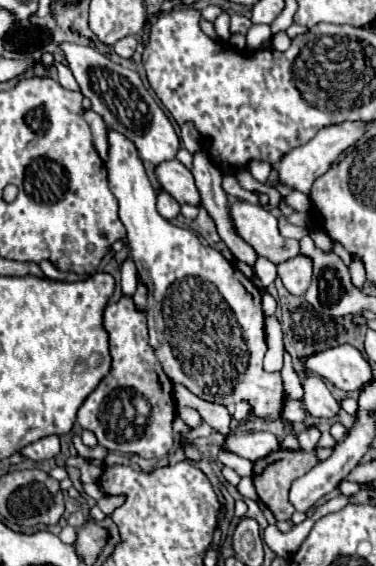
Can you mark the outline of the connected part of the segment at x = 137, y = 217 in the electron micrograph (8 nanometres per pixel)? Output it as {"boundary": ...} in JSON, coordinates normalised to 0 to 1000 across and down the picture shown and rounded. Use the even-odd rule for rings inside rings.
{"boundary":[[[287,233],[287,325],[319,364],[319,389],[335,399],[335,420],[346,438],[346,456],[362,466],[372,495],[394,511],[388,548],[410,541],[410,587],[404,590],[404,551],[394,555],[399,611],[410,615],[431,654],[463,678],[489,678],[511,696],[548,710],[590,714],[617,721],[622,714],[654,707],[691,742],[734,742],[755,721],[755,675],[745,657],[702,654],[702,625],[713,622],[707,587],[702,587],[702,551],[691,537],[686,509],[596,452],[537,429],[516,410],[473,403],[431,385],[415,371],[415,339],[383,304],[378,283],[346,247],[324,237]]]}

